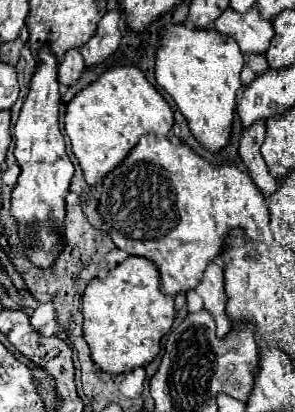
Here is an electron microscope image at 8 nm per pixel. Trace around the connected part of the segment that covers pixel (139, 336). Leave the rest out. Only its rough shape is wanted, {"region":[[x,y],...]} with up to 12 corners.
{"region":[[142,256],[88,284],[84,338],[110,374],[152,362],[174,298]]}

